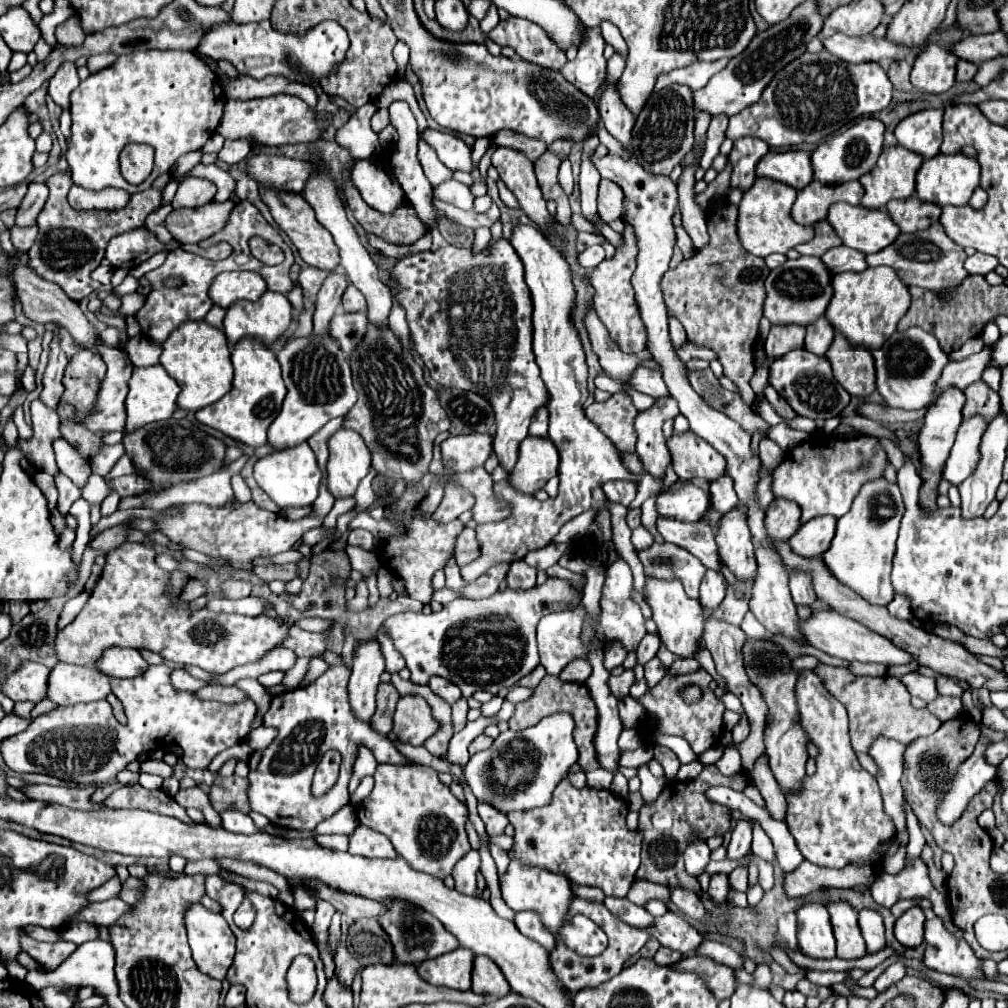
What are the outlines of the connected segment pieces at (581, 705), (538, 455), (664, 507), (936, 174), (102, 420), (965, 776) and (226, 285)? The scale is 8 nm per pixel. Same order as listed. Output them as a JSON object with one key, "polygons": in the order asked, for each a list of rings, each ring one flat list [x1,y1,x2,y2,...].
{"polygons":[[[546,675,538,687,534,689,532,697,528,697,526,701,520,701,516,703,516,711,514,715,510,717,510,729,512,731,522,731,526,727,532,727,536,725,542,717,546,715,552,715,552,713,558,713,558,711,570,711,570,715,574,717,576,721,576,729,574,729,574,741,578,745,578,751,580,751,580,759,578,763,582,765,584,771,590,771,590,769,596,769,598,763,594,761,594,733,596,733,596,705,586,689,584,683,566,683,562,681,560,677,554,677,554,675]],[[526,437,520,443,518,463,508,475,508,483,526,495,540,491,558,473,558,451,550,439]],[[678,479,670,489,662,489,656,497,656,511,660,517,678,521,700,521,710,507,708,483,702,479]],[[956,153,956,155,936,155,932,159,924,159,922,167,916,173,916,193,914,197,918,197,920,201,928,201,928,203,936,203,940,207,946,205,968,205,972,191,976,189,976,185,980,183,980,165,976,159,966,157,964,153]],[[98,339,96,349,107,365,107,372,100,385,94,409,90,411,92,417,88,415,88,419,84,419,82,423,90,429,90,433,122,431,126,419,124,399,134,365,122,347,107,347,102,339]],[[980,737,972,757,966,759,958,767,956,775,950,781,948,791,942,795,942,799,938,801,938,807,936,807,936,815,938,815,940,823,952,825,964,813,970,799,976,793,980,793,994,779,996,769,986,765,986,761,982,757,982,745,988,745,988,743,990,743,988,739]],[[232,271,218,275,210,285,210,299,228,309,236,301,256,301,266,291,266,283,258,273,250,271]]]}

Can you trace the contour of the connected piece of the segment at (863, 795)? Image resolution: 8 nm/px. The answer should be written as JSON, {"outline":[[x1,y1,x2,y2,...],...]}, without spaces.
{"outline":[[802,669,796,681,796,703,800,725,808,739,818,747,816,773,806,777,802,795,788,795,786,823,804,859,818,867,844,867,852,861,866,861,878,867,878,847,896,835,890,817,882,809,876,779,858,763,850,745,848,715,844,705,828,693,814,669]]}

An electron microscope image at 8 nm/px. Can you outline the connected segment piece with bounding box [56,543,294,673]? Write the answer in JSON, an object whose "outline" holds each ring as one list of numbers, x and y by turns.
{"outline":[[124,543,106,555,106,565,96,589,92,591,92,597,88,599,84,609,76,615,76,619,58,633,56,653,60,661,74,663,74,665,92,665,102,653,102,649,110,645,120,645,120,647,132,647,132,649,146,647,150,651,160,653,168,661,174,661,180,665,190,663,208,673,226,673,238,665,256,663,268,651,284,645,290,629,294,627,292,621,282,621,280,617,270,617,270,615,244,617,236,613,212,613,208,609,198,609,192,615,188,615,186,603,172,607,172,599,164,595,170,573,156,567,154,557,156,557,154,549,140,543]]}

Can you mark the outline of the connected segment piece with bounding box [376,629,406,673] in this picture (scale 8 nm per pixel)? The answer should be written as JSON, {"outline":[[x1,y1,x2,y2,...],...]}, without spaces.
{"outline":[[380,629,378,631,378,641,380,641,380,647,382,647,382,653,384,653,384,657,386,657,386,671,388,673,394,673,394,671,400,671,400,669,404,669,406,665,404,665,404,657,394,649,394,645,392,645,392,641,384,635,384,631]]}

